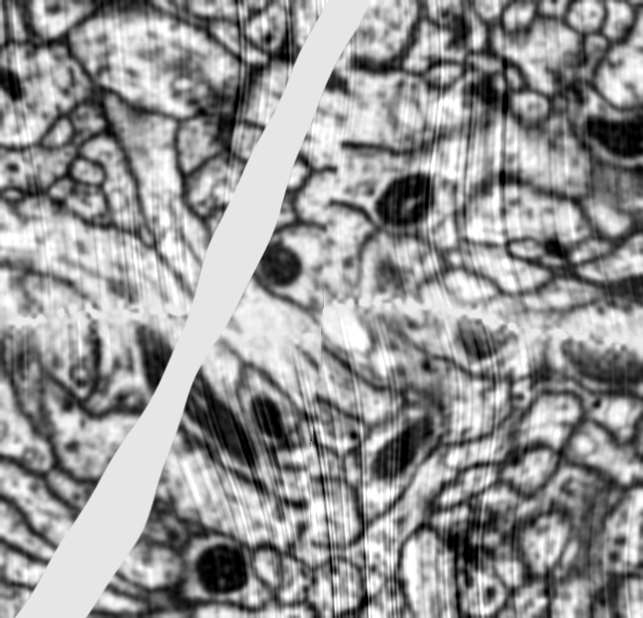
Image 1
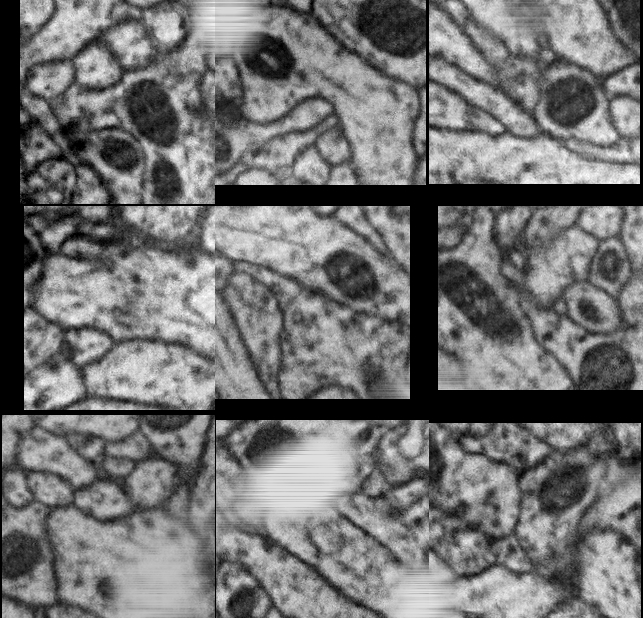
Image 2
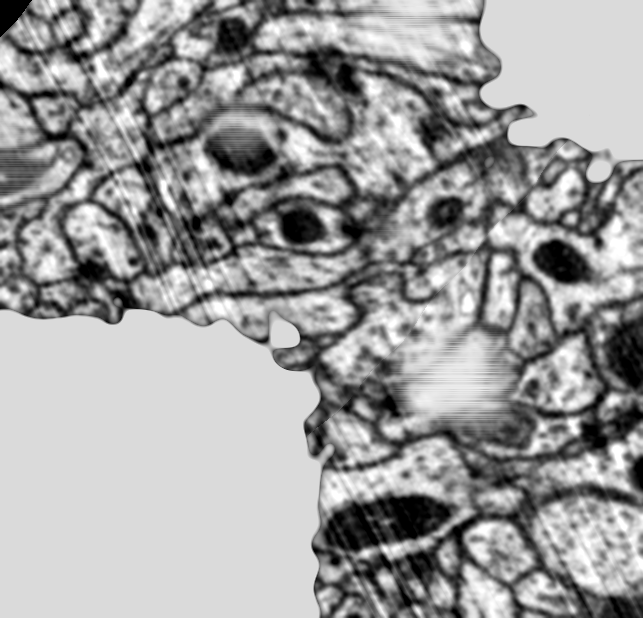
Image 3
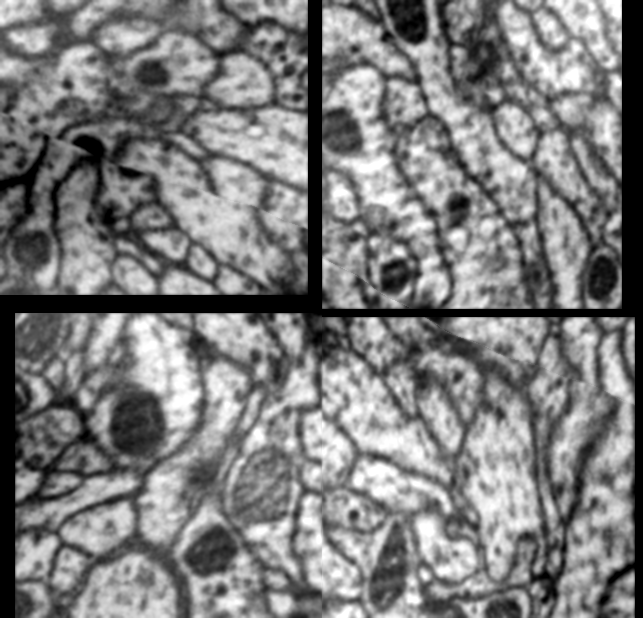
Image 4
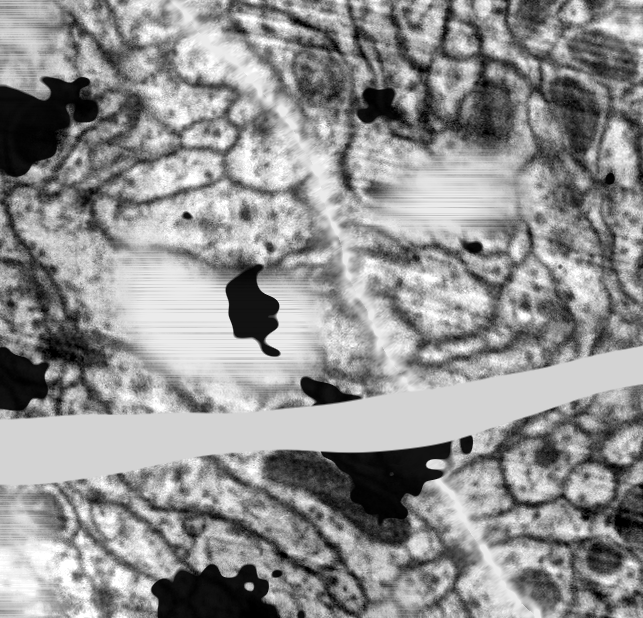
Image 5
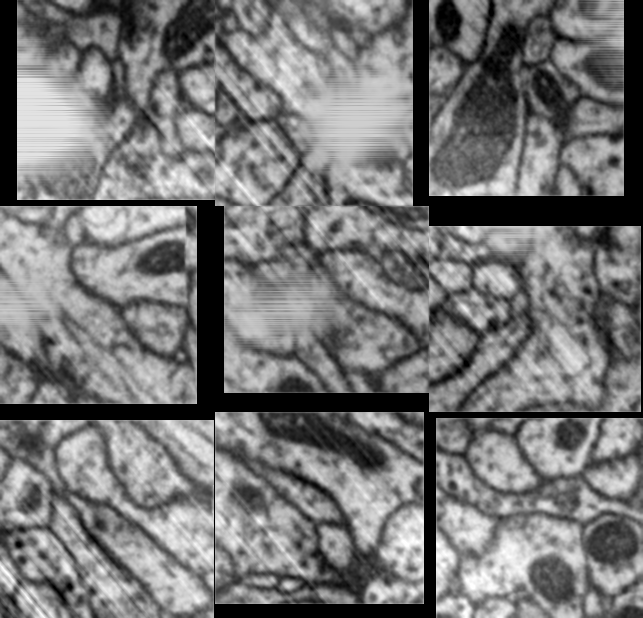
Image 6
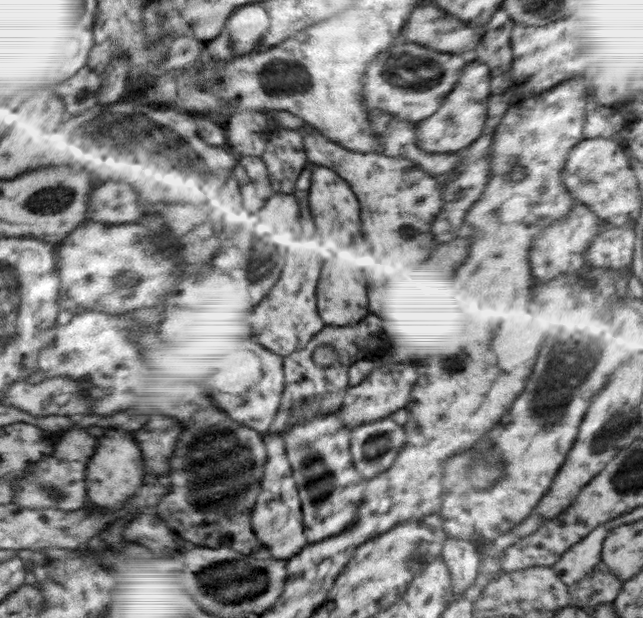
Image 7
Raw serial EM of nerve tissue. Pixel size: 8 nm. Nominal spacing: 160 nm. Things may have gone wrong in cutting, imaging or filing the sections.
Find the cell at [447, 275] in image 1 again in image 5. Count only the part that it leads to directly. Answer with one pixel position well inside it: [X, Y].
[487, 240]

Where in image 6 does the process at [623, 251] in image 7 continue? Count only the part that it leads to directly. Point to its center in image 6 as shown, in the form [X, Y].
[338, 550]

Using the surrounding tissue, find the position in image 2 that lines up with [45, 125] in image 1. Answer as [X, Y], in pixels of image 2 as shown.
[292, 102]

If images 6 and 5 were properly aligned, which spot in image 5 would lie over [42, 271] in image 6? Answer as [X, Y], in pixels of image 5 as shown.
[61, 236]

